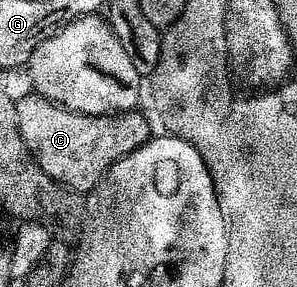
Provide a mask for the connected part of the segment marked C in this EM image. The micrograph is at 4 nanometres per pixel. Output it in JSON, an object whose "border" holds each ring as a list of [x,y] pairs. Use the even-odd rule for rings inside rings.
{"border":[[[39,94],[16,100],[18,126],[25,146],[38,166],[56,183],[72,192],[90,194],[122,158],[134,154],[153,139],[154,131],[143,111],[118,112],[111,116],[83,116],[58,104],[51,104]]]}

